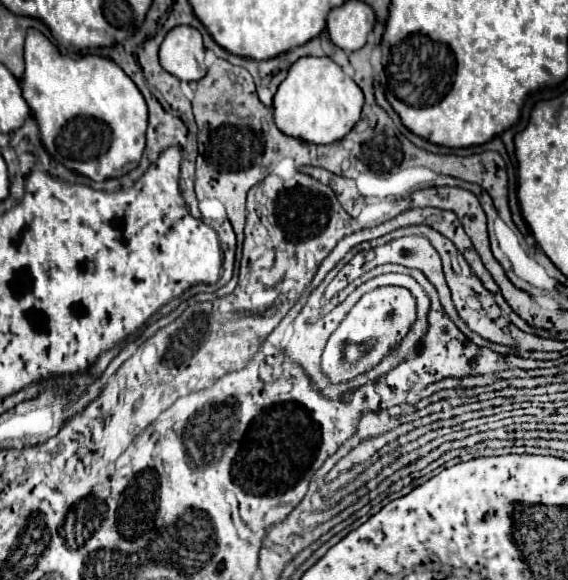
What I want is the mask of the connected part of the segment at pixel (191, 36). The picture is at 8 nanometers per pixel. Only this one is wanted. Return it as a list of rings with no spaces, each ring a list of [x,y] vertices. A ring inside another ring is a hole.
[[[189,25],[173,27],[159,47],[159,61],[163,69],[181,81],[197,81],[207,73],[203,55],[205,47],[201,33]]]

